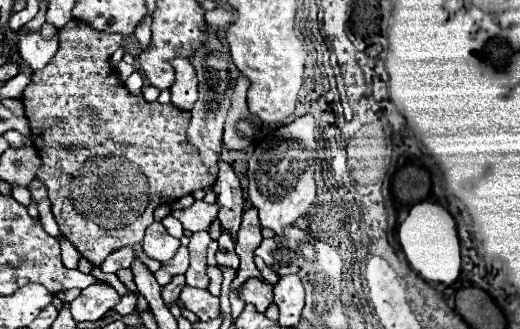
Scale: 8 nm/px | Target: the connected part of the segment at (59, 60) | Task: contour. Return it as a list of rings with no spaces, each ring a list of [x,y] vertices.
[[[69,20],[61,32],[59,32],[59,50],[55,52],[53,60],[47,62],[45,68],[41,68],[39,72],[33,72],[31,76],[31,84],[27,84],[27,88],[23,90],[23,104],[25,104],[25,116],[31,124],[31,138],[33,138],[33,144],[43,160],[39,172],[37,172],[37,180],[47,188],[49,192],[49,200],[51,200],[51,210],[53,210],[53,216],[59,224],[59,230],[61,234],[73,242],[73,246],[81,252],[81,256],[85,256],[93,266],[101,266],[101,262],[115,250],[123,248],[123,246],[133,246],[137,242],[143,240],[143,234],[145,234],[145,228],[153,222],[153,210],[159,206],[159,204],[171,204],[175,202],[177,198],[185,196],[185,194],[191,194],[193,190],[199,190],[199,188],[205,188],[205,186],[211,186],[215,182],[215,178],[211,178],[207,174],[207,168],[203,166],[203,162],[199,160],[199,154],[193,146],[189,146],[187,142],[187,124],[189,124],[189,118],[191,114],[187,110],[179,110],[175,108],[173,104],[159,104],[159,102],[145,102],[143,96],[131,96],[129,90],[125,88],[125,84],[119,80],[117,76],[117,70],[109,64],[109,58],[111,54],[121,46],[123,42],[123,36],[117,34],[117,32],[99,32],[95,28],[91,28],[89,24],[83,24],[81,20]]]

